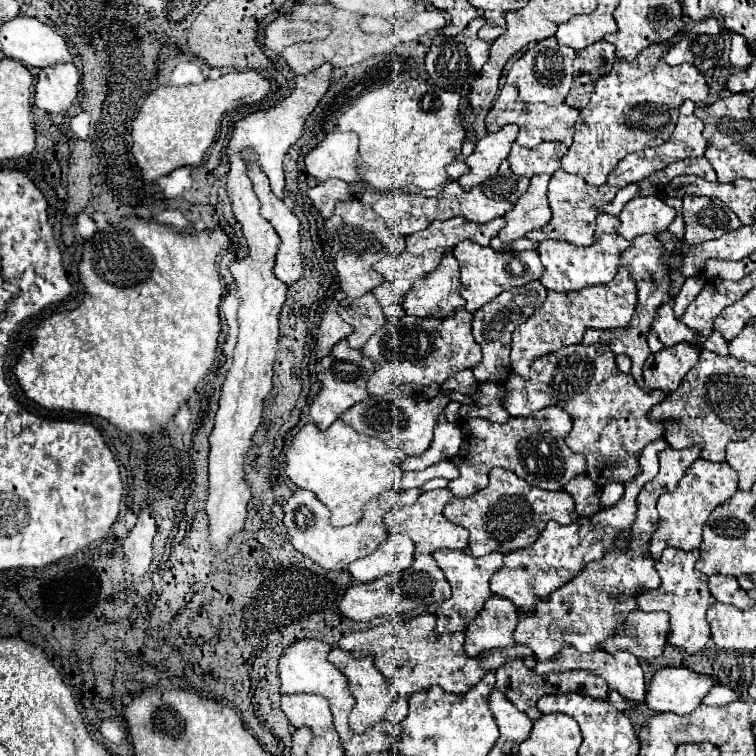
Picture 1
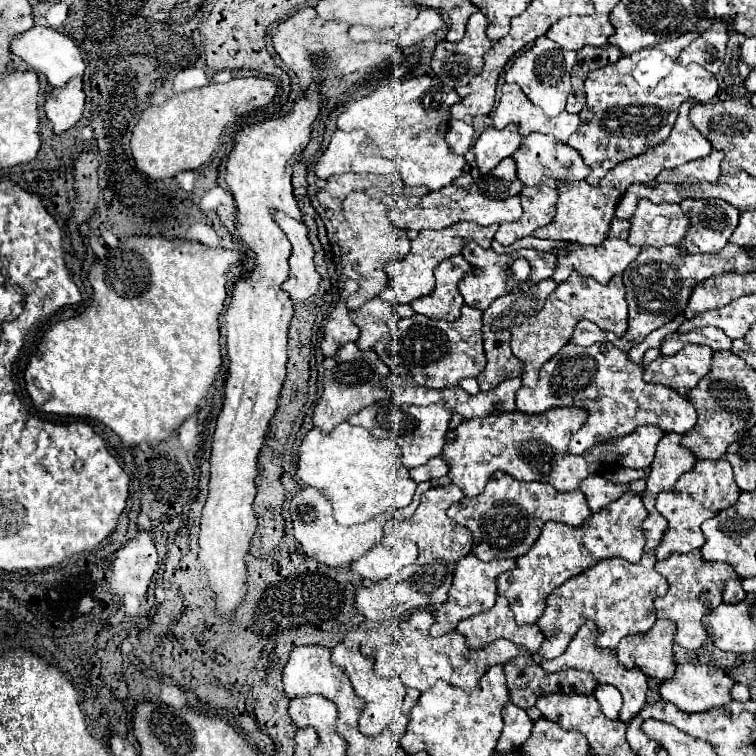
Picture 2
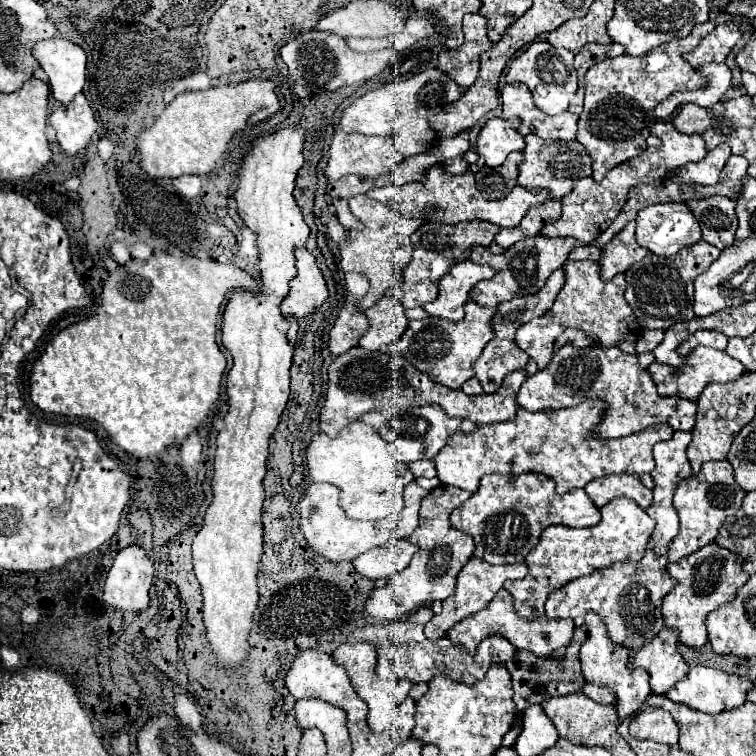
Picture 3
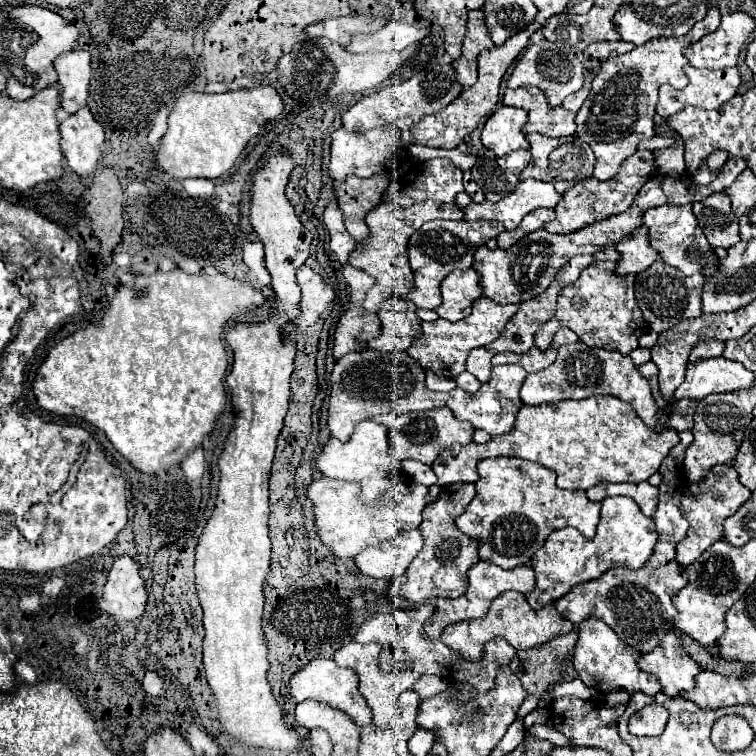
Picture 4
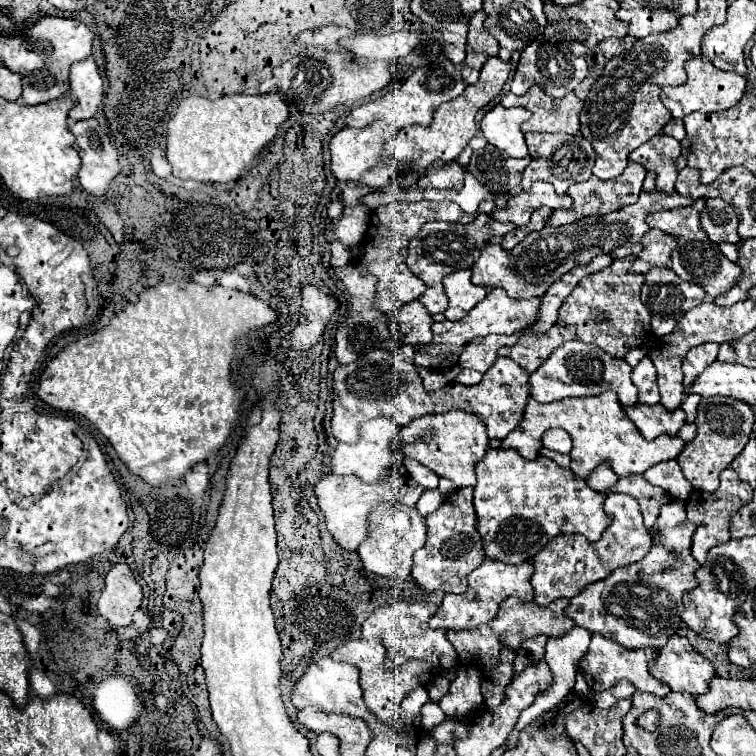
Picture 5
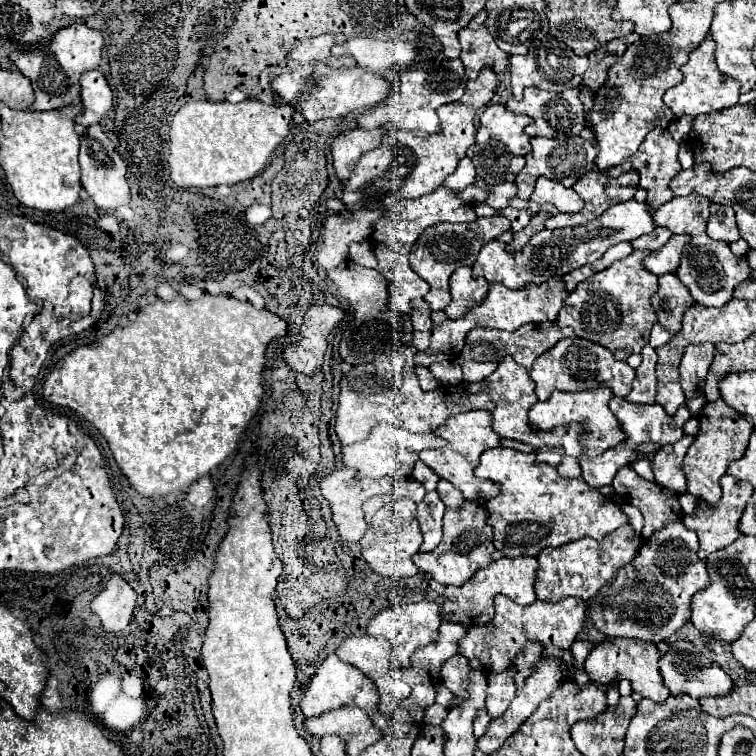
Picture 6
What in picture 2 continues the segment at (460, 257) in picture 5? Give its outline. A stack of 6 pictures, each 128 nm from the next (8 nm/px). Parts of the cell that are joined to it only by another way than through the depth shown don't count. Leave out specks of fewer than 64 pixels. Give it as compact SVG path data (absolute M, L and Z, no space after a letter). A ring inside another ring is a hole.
M460 222L460 224L452 224L450 228L442 228L442 230L418 232L412 238L410 252L402 260L394 260L394 262L390 262L386 266L388 284L386 284L386 288L378 296L382 300L390 302L390 304L412 304L412 300L418 300L422 296L432 294L432 290L434 290L434 274L432 274L434 268L442 260L460 254L468 242L476 242L482 248L490 248L496 230L498 230L498 226L488 226L486 228L486 226L472 224L472 222Z

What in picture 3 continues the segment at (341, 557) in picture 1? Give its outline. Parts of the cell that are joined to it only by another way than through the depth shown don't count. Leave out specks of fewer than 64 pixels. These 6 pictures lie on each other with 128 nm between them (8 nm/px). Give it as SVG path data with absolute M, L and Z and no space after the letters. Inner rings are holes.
M310 484L304 498L298 502L298 514L300 514L300 530L304 532L308 544L322 554L324 558L332 562L342 560L354 560L364 550L370 550L374 546L382 546L388 540L392 540L392 520L348 520L340 506L340 488L334 484Z

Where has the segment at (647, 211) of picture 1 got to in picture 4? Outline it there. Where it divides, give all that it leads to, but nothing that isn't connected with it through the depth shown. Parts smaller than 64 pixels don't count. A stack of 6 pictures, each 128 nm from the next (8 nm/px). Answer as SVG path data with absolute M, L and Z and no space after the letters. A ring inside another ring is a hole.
M660 206L644 212L644 226L648 226L648 236L652 248L660 254L660 258L678 268L684 276L702 274L706 280L712 278L720 270L720 262L712 246L708 244L702 228L696 222L692 206Z

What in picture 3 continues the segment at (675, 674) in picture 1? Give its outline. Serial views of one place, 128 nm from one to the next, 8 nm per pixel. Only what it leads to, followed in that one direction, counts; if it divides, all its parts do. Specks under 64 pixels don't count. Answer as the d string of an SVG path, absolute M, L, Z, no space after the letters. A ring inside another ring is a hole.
M692 666L688 670L688 678L678 682L666 696L678 704L686 704L688 708L708 712L708 714L718 714L722 710L736 708L746 702L748 692L754 688L754 684L748 678L736 676L736 674L726 674L722 670L714 668L704 668L704 666Z

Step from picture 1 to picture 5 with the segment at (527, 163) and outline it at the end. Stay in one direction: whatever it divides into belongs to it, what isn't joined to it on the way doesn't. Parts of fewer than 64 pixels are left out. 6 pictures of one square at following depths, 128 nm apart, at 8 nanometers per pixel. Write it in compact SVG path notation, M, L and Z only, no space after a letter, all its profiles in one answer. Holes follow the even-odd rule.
M526 134L526 144L530 150L532 162L526 166L522 174L522 188L530 188L534 182L544 180L550 182L558 194L566 194L566 190L576 184L584 182L592 176L592 164L594 164L594 150L592 144L582 134Z

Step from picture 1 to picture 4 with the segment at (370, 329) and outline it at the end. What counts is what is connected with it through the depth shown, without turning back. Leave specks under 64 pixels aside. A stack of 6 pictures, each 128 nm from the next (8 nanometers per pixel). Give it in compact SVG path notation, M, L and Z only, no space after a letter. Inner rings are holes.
M388 298L380 304L378 318L382 322L382 334L370 342L370 348L388 354L408 350L408 344L422 334L422 320L416 314L416 306L404 298Z

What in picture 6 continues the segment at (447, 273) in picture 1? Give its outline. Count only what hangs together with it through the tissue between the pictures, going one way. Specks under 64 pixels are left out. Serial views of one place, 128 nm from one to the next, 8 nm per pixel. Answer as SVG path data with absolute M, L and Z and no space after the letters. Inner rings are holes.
M458 268L450 276L452 302L444 308L448 318L460 318L468 310L472 310L474 306L482 304L484 298L488 296L488 286L490 286L488 280L484 280L482 276L480 278L472 278L472 270L470 268Z

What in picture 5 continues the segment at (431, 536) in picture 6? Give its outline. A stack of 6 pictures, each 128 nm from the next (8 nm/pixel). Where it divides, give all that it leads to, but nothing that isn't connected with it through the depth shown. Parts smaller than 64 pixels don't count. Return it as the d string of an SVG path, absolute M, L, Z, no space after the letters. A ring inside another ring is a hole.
M426 490L418 504L416 504L416 510L422 514L422 516L428 516L428 512L436 512L440 506L442 506L444 498L438 494L438 490Z

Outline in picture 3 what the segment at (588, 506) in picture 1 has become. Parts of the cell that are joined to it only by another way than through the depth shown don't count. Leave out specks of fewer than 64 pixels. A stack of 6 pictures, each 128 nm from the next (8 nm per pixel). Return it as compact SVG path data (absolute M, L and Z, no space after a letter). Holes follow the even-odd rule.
M604 476L586 484L584 490L598 508L602 508L616 496L632 498L642 510L652 504L652 490L644 488L636 476Z

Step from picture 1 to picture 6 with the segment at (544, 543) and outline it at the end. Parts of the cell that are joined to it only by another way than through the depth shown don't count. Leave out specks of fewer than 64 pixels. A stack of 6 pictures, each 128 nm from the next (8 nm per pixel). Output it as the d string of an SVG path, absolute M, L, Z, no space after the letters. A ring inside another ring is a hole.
M628 524L620 530L610 532L602 540L582 538L576 542L562 544L562 548L544 548L538 556L540 568L536 574L536 596L544 602L560 602L568 596L588 602L600 592L602 586L614 582L618 568L622 568L636 556L640 544L642 538L634 534L632 526Z

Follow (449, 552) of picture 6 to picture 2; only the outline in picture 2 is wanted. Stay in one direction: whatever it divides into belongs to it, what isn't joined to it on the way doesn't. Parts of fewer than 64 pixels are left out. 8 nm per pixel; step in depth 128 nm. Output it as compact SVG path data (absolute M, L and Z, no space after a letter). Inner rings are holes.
M456 484L430 488L424 492L422 502L410 520L390 519L384 525L385 534L396 534L400 538L408 538L418 546L418 558L412 566L396 572L394 576L372 584L370 588L362 586L356 594L356 608L368 618L376 622L384 622L396 616L406 614L408 610L418 610L424 604L442 604L448 598L448 590L452 586L454 568L460 558L464 558L472 550L472 532L446 516L450 504L458 502L464 492ZM416 538L432 538L430 540L416 540ZM392 578L398 578L394 582Z

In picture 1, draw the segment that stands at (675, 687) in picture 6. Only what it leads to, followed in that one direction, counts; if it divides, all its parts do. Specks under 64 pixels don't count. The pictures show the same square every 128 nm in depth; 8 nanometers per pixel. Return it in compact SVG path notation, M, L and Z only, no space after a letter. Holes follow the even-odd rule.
M634 612L628 616L626 626L622 626L614 638L606 640L602 648L606 652L626 650L644 662L652 662L654 658L664 654L664 646L668 642L670 618L664 612Z

